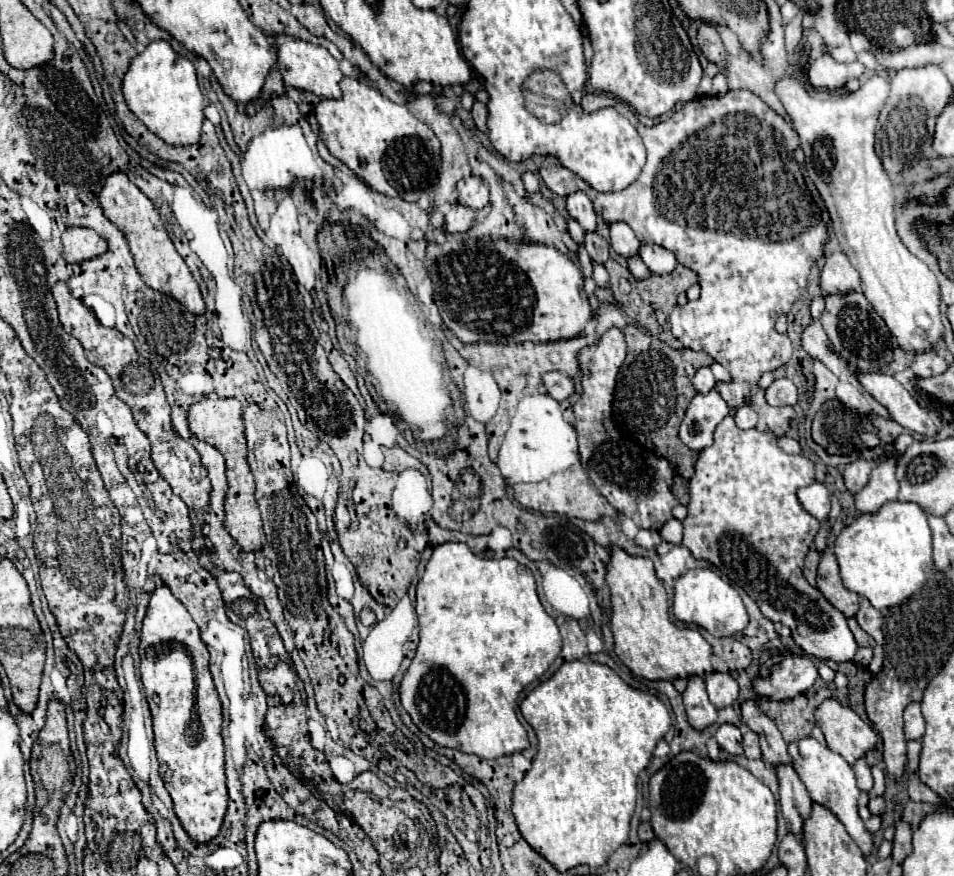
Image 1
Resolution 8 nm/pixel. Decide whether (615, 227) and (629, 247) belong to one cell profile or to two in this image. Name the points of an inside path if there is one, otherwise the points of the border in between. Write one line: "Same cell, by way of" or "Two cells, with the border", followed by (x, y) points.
Same cell, by way of (618, 239)

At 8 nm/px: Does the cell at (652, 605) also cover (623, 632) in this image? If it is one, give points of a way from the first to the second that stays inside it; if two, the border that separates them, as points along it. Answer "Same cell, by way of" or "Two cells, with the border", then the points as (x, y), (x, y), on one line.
Same cell, by way of (635, 638)

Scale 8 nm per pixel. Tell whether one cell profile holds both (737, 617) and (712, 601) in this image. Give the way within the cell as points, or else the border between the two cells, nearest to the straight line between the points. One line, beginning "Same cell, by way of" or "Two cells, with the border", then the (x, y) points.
Same cell, by way of (737, 615)

